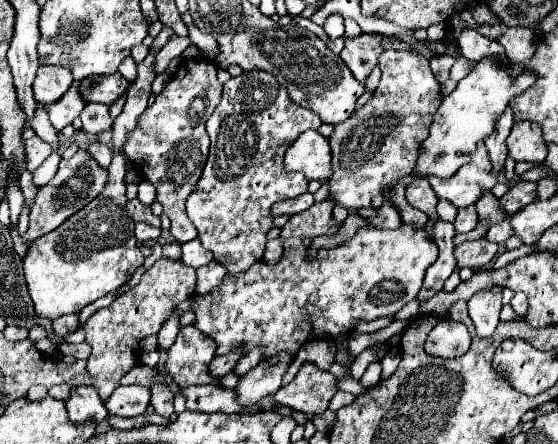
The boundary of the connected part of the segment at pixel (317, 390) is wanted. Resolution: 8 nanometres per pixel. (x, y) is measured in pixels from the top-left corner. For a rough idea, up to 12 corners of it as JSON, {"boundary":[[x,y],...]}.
{"boundary":[[305,362],[275,402],[315,416],[329,408],[337,378]]}

